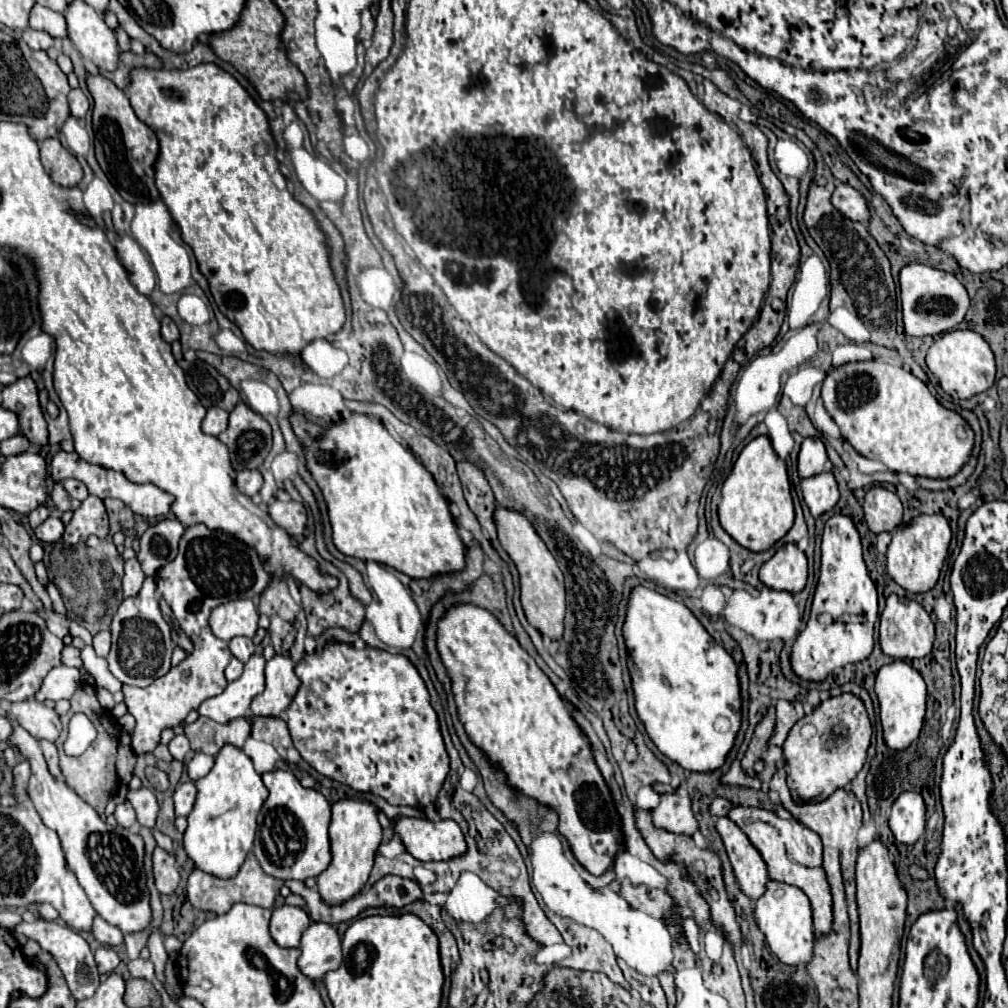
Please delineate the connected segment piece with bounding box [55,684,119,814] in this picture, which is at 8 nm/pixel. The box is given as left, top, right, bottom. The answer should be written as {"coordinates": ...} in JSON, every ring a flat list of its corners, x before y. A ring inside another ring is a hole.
{"coordinates":[[81,684,75,694,71,696,71,710,67,714,61,716,61,722,63,722,63,732,61,736,57,738,55,746,59,750,59,766,61,766,61,772,65,776,65,782,69,788,73,788,89,806,93,806,99,814,103,814,107,802,109,802,109,792,113,786,119,784,119,778,117,778,117,770,115,770,115,762,117,762,117,746,119,746,119,726,117,722,113,720,113,716,109,712,105,712,97,700,97,694,95,694,95,686,91,684],[75,712,83,712,89,716,89,720,93,722,93,726,97,728,97,738,95,742,77,758,73,756,67,756,65,750,63,750,63,742,65,742,65,732,67,732,67,722,69,718,75,714]]}

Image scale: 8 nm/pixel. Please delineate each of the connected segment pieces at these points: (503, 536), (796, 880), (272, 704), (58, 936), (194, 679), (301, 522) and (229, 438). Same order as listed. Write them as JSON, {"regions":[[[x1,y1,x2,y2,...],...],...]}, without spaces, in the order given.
{"regions":[[[495,504,493,520,497,526,497,536,505,552,515,562,521,576,521,604,527,614,527,620,547,638,561,638,563,634,563,616,565,616,565,586,563,572,557,566,557,560,541,542,537,530,529,522,525,510,509,510,501,504]],[[737,806,727,816,747,834,753,846,761,852,771,880,797,886,809,896,811,908,813,908,815,934,829,934,833,930,833,896,823,868,821,838,807,826,793,820,783,820,775,812,761,810,761,808]],[[281,654,273,656,267,662,265,690,253,698,253,702,251,702,253,714,279,716,283,710,287,710,289,702,293,700,293,694,297,694,297,686,301,684,293,666,297,666,297,662,293,662,293,658,285,658]],[[37,918,35,922,19,922,15,926,17,934,25,934,27,938,39,942,39,946,47,952,53,954,53,958,57,960,65,980,67,980,67,986,71,990,71,994,75,996,75,1000,85,1000,85,998,91,998,99,986,99,972,97,972,97,964,95,964,95,958,93,958,93,952,89,948,89,944,85,942,85,938,71,930,69,926,65,924,59,924,59,922,49,922,49,920,43,920,43,918]],[[203,524,185,530,179,542,177,558,163,566,157,572,155,580,157,592,171,606,181,630,191,638,195,650,179,666,171,668,169,674,157,678,151,686,123,686,129,714,133,714,137,720,135,730,131,734,131,748,135,754,153,752,153,748,159,744,159,734,165,728,177,726,191,710,199,708,201,702,225,690,227,680,223,670,231,660,231,652,227,642,211,632,207,622,209,612,229,600,255,598,269,584,269,576,263,570,263,564,255,550,227,534,211,532]],[[277,500,269,506,269,514,277,526,285,528,295,538,303,538,303,532,307,526,307,510,301,502,293,502,293,500,279,502]],[[239,402,229,416,227,430,219,434,219,440,227,444,237,472,243,468,261,468,271,450,271,426,245,402]]]}

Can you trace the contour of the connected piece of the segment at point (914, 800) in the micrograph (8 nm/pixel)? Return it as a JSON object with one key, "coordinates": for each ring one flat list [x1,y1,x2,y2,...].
{"coordinates":[[901,794,893,802,889,826,901,844,915,844,925,832,925,804,921,794]]}

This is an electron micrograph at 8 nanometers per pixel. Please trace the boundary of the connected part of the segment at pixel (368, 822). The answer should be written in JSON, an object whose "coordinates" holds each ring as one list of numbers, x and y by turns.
{"coordinates":[[341,798,333,804,333,818,329,826,331,836,331,854,333,860,325,872,319,874,319,892,327,904,339,904,355,894,365,886,373,858,381,844,381,824,377,818,375,804,359,798]]}

